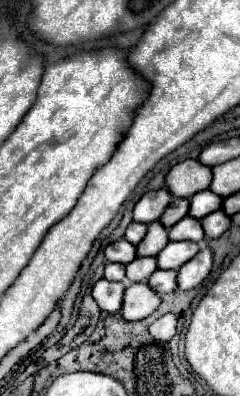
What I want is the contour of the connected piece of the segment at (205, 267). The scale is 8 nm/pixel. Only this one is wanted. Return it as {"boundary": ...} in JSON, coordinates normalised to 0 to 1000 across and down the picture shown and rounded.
{"boundary":[[[858,621],[842,626],[792,662],[775,662],[742,682],[742,732],[792,732],[817,727],[883,682],[883,631]]]}

